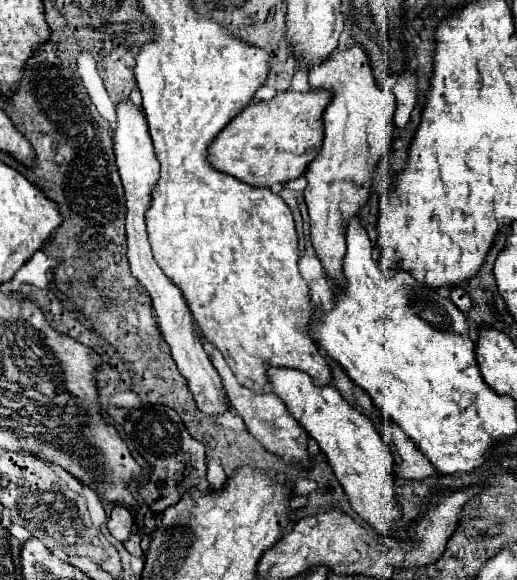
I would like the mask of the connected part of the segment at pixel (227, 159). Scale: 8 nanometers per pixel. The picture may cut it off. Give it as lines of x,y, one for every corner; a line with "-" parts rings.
310,89
304,93
284,91
270,101
250,103
238,117
234,117
210,145
210,163
222,173
228,173
248,185
272,187
274,183
288,183
304,175
306,165
322,145
324,127
322,115
332,101
332,89

